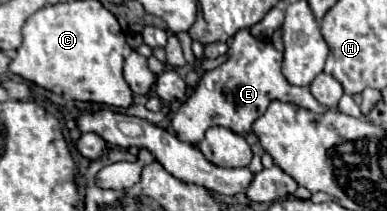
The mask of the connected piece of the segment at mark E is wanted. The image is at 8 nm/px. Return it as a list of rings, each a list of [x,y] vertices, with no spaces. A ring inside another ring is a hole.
[[[240,29],[228,49],[228,59],[212,71],[206,71],[196,87],[196,91],[180,105],[172,117],[172,127],[176,135],[186,143],[198,143],[204,139],[206,129],[218,125],[232,129],[234,133],[252,133],[252,121],[262,117],[272,101],[302,105],[308,111],[324,113],[326,107],[320,105],[308,87],[298,87],[288,83],[282,75],[284,55],[274,49],[270,41],[256,39],[248,29]]]

